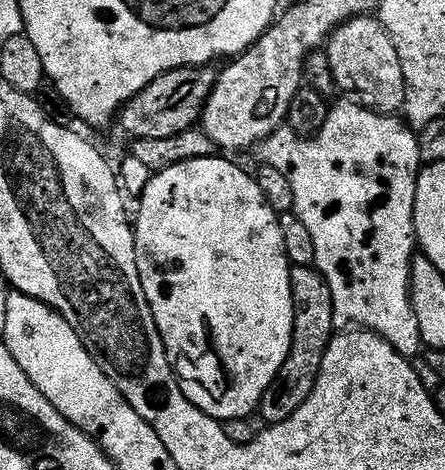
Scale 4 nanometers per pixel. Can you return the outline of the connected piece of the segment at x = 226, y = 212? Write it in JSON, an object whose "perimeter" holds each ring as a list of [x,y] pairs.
{"perimeter":[[[214,156],[203,160],[187,160],[183,164],[175,164],[166,170],[156,171],[150,177],[153,179],[145,186],[145,195],[141,198],[141,211],[135,214],[139,276],[143,292],[153,309],[155,324],[159,328],[159,336],[165,345],[169,362],[173,365],[177,381],[180,382],[187,400],[191,400],[191,404],[195,404],[203,413],[220,423],[236,418],[247,418],[260,407],[261,398],[267,392],[267,388],[276,383],[277,374],[291,352],[295,324],[293,281],[289,275],[291,263],[283,244],[279,215],[273,211],[271,204],[267,204],[263,188],[259,188],[256,177],[225,158],[228,157]]]}

